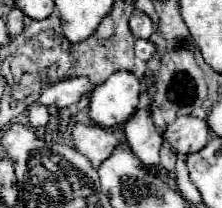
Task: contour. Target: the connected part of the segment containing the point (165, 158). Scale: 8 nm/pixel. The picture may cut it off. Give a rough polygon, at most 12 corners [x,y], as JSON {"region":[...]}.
{"region":[[164,143],[160,165],[174,177],[176,153]]}

